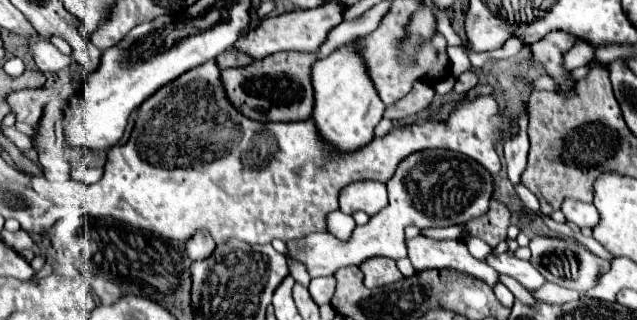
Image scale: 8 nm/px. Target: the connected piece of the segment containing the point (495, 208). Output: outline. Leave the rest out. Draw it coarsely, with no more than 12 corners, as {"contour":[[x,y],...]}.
{"contour":[[490,199],[484,217],[464,227],[464,237],[480,237],[490,247],[506,239],[510,211]]}

